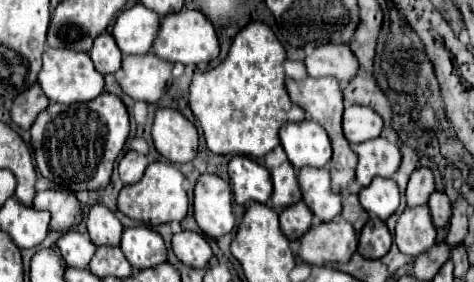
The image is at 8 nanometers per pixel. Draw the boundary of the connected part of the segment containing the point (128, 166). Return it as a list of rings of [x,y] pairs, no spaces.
[[[130,150],[118,164],[118,172],[120,172],[120,180],[124,184],[134,184],[144,176],[144,170],[148,166],[146,156]]]

